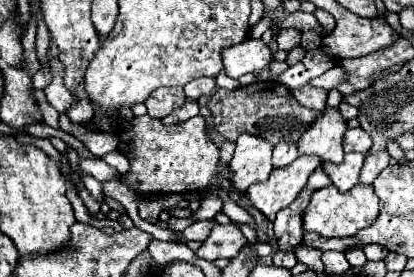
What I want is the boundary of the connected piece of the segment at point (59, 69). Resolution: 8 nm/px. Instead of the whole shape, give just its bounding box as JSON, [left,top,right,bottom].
[45,57,73,113]

